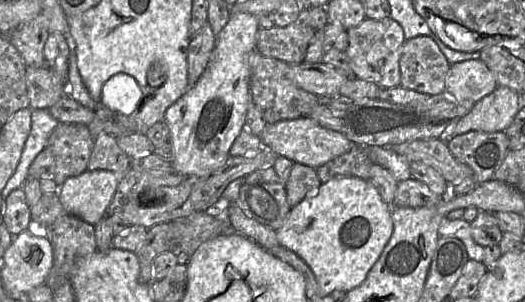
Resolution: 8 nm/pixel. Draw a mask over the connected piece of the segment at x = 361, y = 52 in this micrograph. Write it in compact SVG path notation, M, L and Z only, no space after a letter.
M365 18L359 25L347 30L348 47L345 51L349 58L354 77L373 82L384 89L399 87L401 84L400 56L406 39L399 23L392 18L373 20Z

